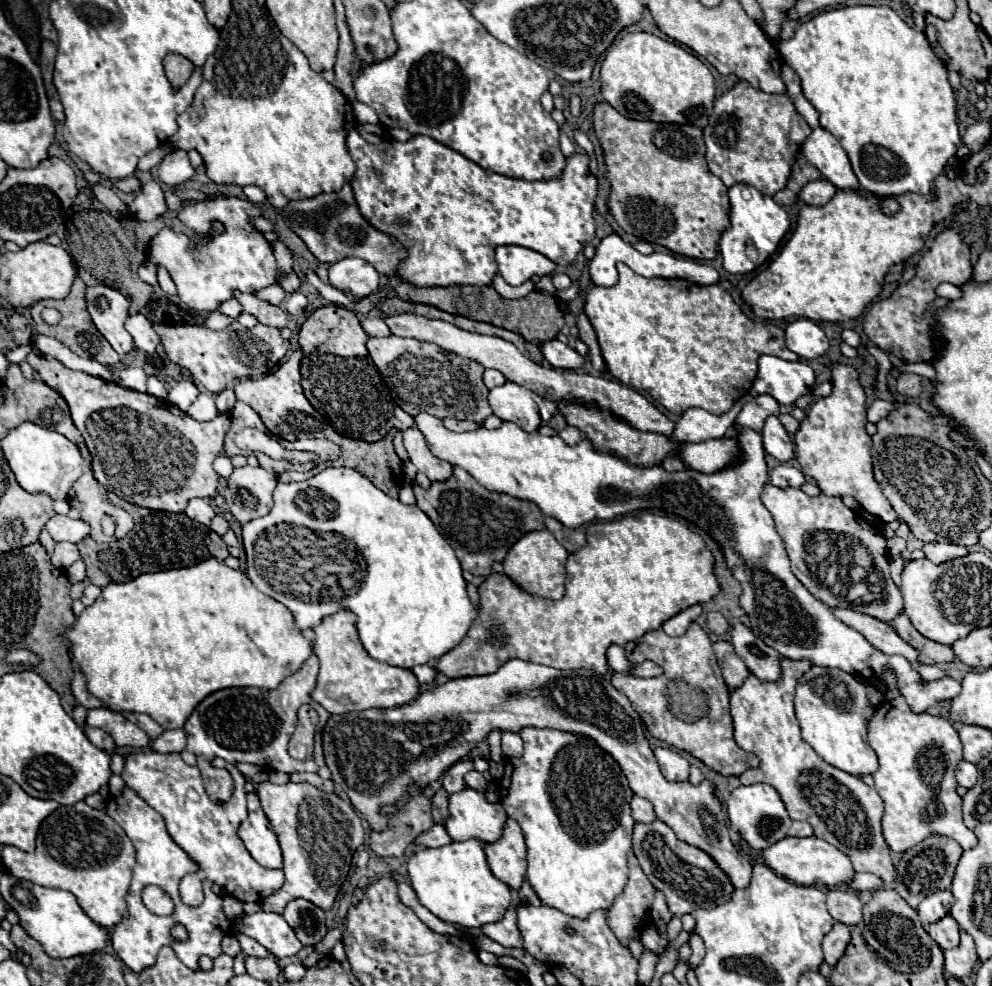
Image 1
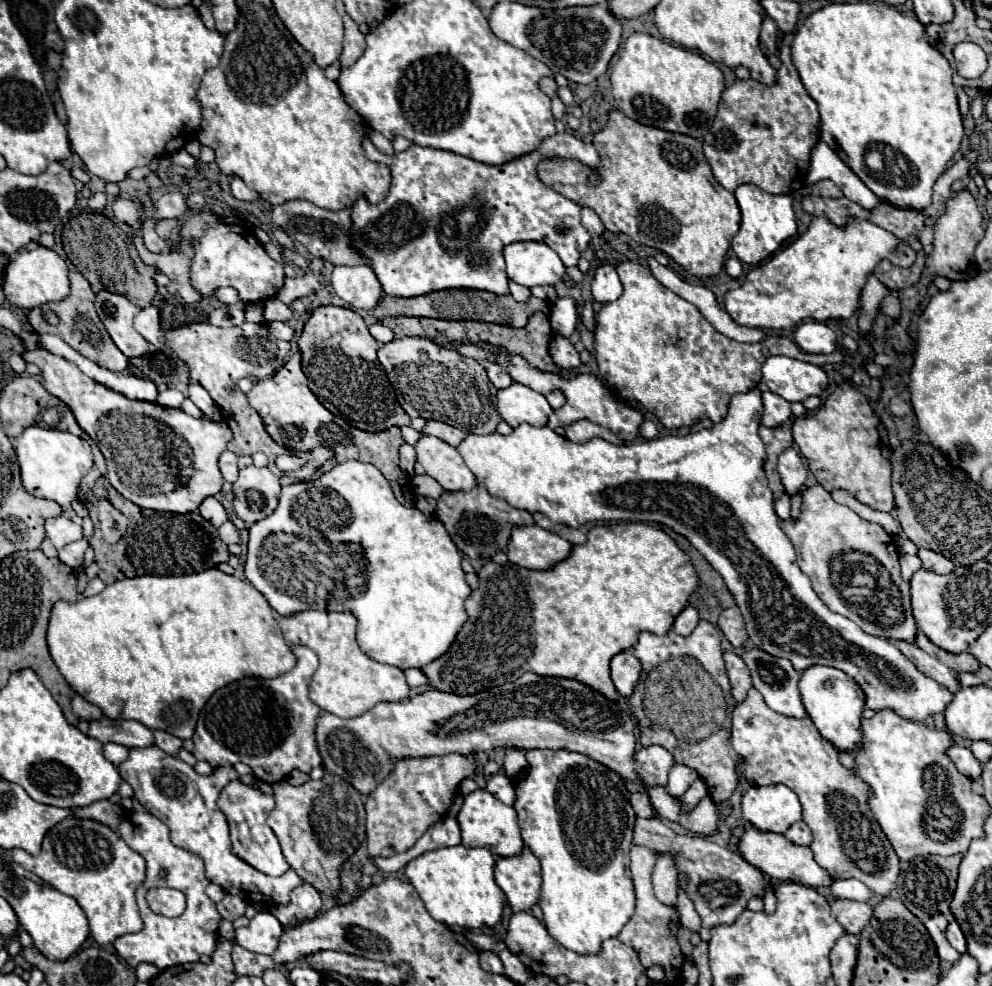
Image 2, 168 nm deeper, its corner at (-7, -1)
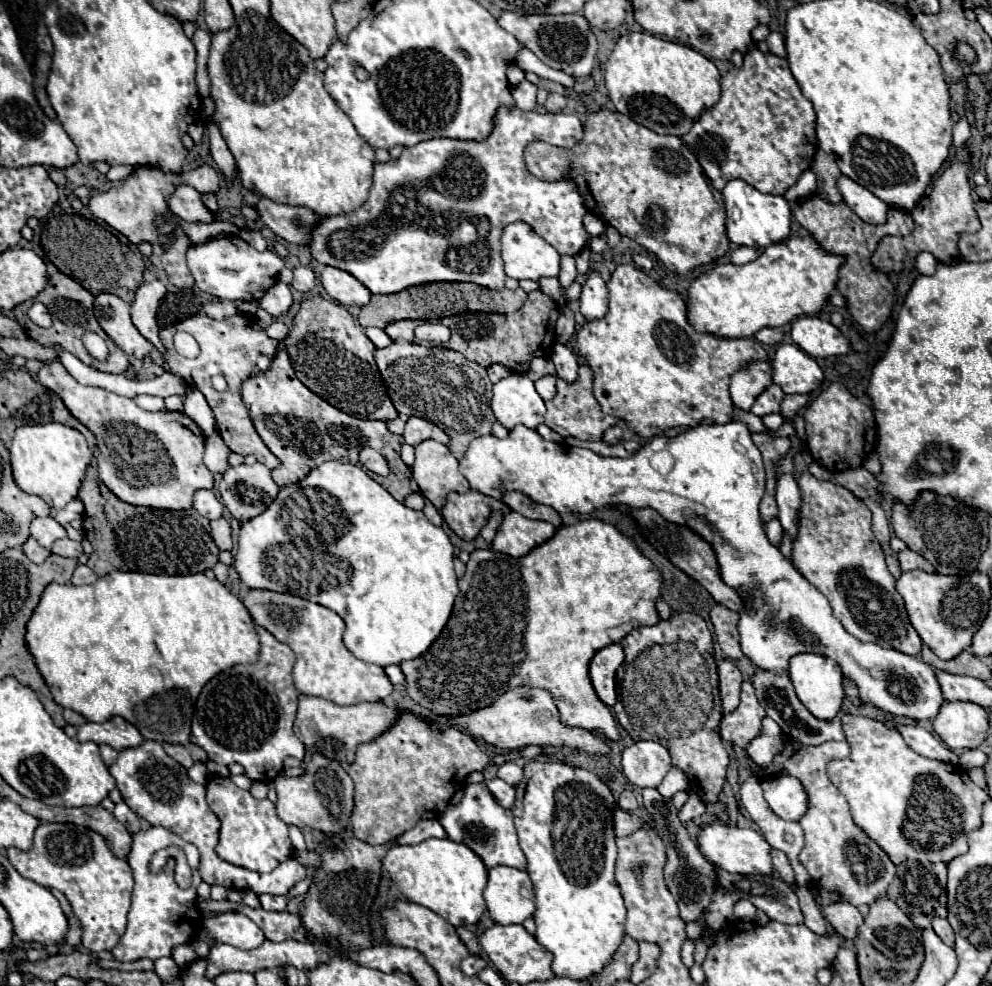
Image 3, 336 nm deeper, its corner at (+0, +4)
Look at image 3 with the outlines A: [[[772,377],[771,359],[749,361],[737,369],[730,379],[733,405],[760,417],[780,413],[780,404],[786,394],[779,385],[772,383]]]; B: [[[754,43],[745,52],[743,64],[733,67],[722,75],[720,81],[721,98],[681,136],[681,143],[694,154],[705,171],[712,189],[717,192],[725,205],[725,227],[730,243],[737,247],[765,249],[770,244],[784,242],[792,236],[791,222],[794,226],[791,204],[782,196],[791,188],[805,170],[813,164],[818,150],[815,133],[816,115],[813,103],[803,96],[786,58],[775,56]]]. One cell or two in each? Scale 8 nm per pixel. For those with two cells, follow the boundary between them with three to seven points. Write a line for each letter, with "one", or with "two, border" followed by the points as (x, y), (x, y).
A: two, border (771, 382), (753, 400), (749, 408), (750, 410)
B: two, border (717, 192), (732, 179), (738, 178), (750, 183), (762, 192), (781, 196)

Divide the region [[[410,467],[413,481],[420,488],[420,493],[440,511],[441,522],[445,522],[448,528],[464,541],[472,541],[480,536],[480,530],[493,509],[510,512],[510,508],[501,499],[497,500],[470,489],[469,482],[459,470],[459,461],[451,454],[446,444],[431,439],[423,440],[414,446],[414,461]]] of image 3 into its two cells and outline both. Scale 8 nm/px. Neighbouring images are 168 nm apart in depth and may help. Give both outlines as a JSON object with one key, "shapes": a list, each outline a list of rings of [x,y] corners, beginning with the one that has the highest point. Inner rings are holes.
{"shapes":[[[[423,440],[414,446],[414,461],[410,467],[420,493],[438,511],[445,505],[450,492],[465,494],[470,489],[448,445],[436,440]]],[[[469,489],[465,494],[450,492],[440,511],[441,522],[445,522],[453,533],[468,542],[480,536],[480,530],[493,509],[510,512],[501,499],[485,496],[475,490]]]]}

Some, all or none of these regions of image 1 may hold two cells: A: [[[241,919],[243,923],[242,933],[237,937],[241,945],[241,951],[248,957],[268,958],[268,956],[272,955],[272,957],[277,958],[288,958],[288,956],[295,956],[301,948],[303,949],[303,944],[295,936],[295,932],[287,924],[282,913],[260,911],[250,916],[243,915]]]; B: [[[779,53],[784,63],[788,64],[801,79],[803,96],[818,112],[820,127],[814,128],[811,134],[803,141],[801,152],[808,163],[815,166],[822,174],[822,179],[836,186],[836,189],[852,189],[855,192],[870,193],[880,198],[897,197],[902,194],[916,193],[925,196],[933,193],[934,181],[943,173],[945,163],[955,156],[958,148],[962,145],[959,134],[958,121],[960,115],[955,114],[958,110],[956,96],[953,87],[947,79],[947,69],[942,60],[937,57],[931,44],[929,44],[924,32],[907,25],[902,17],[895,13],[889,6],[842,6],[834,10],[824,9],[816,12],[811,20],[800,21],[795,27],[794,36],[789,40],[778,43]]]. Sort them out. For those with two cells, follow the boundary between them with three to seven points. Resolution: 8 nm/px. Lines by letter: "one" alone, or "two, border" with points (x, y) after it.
A: two, border (242, 933), (258, 941), (270, 954)
B: two, border (820, 127), (826, 129), (838, 141), (848, 158), (853, 174), (862, 190)

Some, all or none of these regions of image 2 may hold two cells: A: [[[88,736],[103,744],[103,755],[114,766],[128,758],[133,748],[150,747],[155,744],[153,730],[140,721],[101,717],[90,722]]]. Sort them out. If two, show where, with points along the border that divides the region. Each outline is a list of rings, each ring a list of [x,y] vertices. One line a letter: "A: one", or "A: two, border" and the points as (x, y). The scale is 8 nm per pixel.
A: two, border (103, 744), (108, 741), (117, 742), (129, 749)

